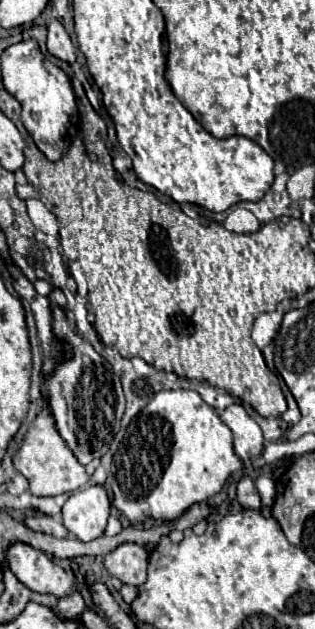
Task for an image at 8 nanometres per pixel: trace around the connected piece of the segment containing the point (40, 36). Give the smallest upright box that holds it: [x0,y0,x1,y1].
[21,25,47,53]

